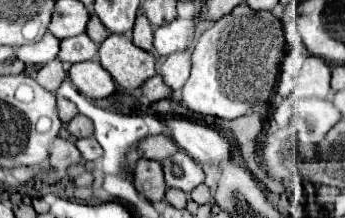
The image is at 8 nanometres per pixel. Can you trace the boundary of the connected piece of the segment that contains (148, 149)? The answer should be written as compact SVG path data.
M161 133L161 135L153 135L153 137L147 137L147 139L139 141L137 151L139 151L141 157L155 159L155 161L165 161L167 157L171 157L179 151L179 145L175 141L171 141L169 135Z

